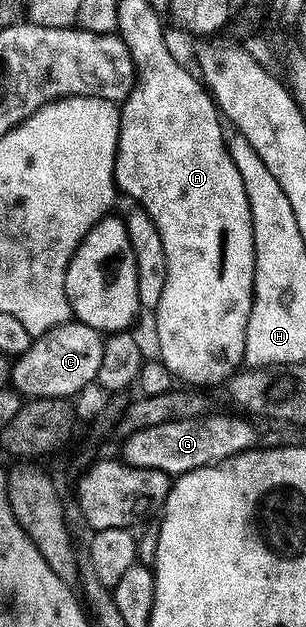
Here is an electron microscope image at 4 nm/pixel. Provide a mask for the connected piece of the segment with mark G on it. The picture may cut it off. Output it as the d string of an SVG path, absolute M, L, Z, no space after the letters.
M210 413L193 420L169 421L167 424L141 429L140 432L135 432L122 440L122 462L129 464L130 467L157 469L172 477L178 477L187 471L208 467L243 451L252 450L259 439L254 425L251 424L254 422L242 414L234 414Z

